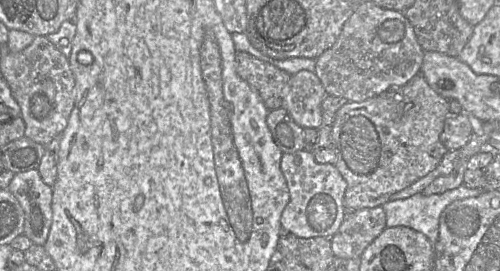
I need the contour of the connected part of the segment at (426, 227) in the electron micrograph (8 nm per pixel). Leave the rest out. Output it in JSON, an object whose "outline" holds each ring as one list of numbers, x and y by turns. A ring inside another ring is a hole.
{"outline":[[461,185,442,194,424,196,422,193,401,200,390,200,382,205,386,228,404,226,421,232,435,245,439,238,441,214,451,203,483,192,480,188]]}

